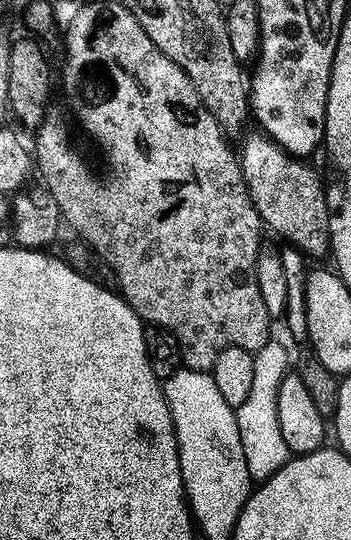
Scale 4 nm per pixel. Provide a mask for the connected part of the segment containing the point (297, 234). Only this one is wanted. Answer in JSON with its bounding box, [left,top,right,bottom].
[237,129,331,259]

